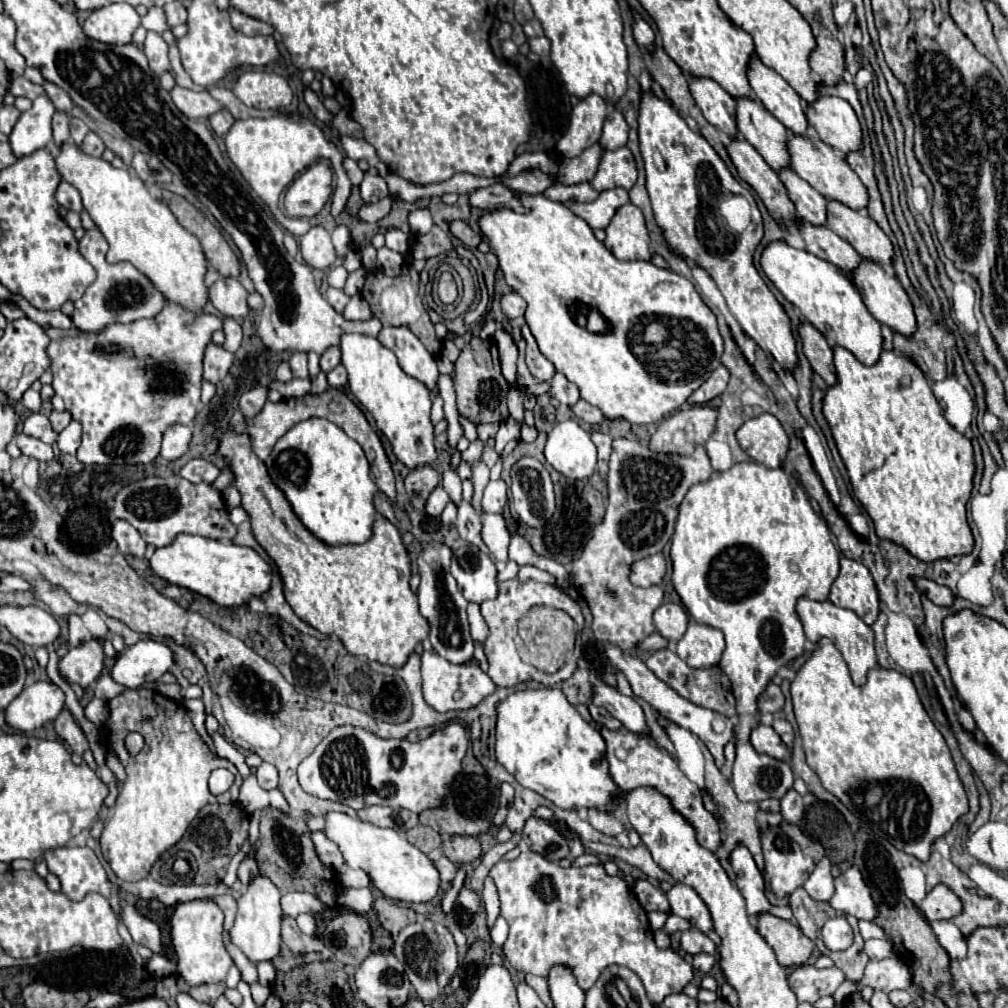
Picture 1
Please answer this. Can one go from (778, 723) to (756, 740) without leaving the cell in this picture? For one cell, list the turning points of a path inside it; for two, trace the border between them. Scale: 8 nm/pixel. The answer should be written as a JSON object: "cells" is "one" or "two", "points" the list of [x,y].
{"cells":"two","points":[[772,726],[773,730],[781,736],[781,740],[787,746],[792,747]]}

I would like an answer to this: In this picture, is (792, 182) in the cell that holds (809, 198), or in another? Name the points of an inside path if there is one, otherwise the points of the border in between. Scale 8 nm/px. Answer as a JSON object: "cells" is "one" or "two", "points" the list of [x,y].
{"cells":"one","points":[[806,199]]}

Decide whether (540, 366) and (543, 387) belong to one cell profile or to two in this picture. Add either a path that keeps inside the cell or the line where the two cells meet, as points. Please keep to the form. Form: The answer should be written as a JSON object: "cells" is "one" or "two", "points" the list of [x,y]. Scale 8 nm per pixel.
{"cells":"two","points":[[522,338],[527,342],[525,362],[527,362],[529,372],[531,372],[535,380],[550,383]]}

